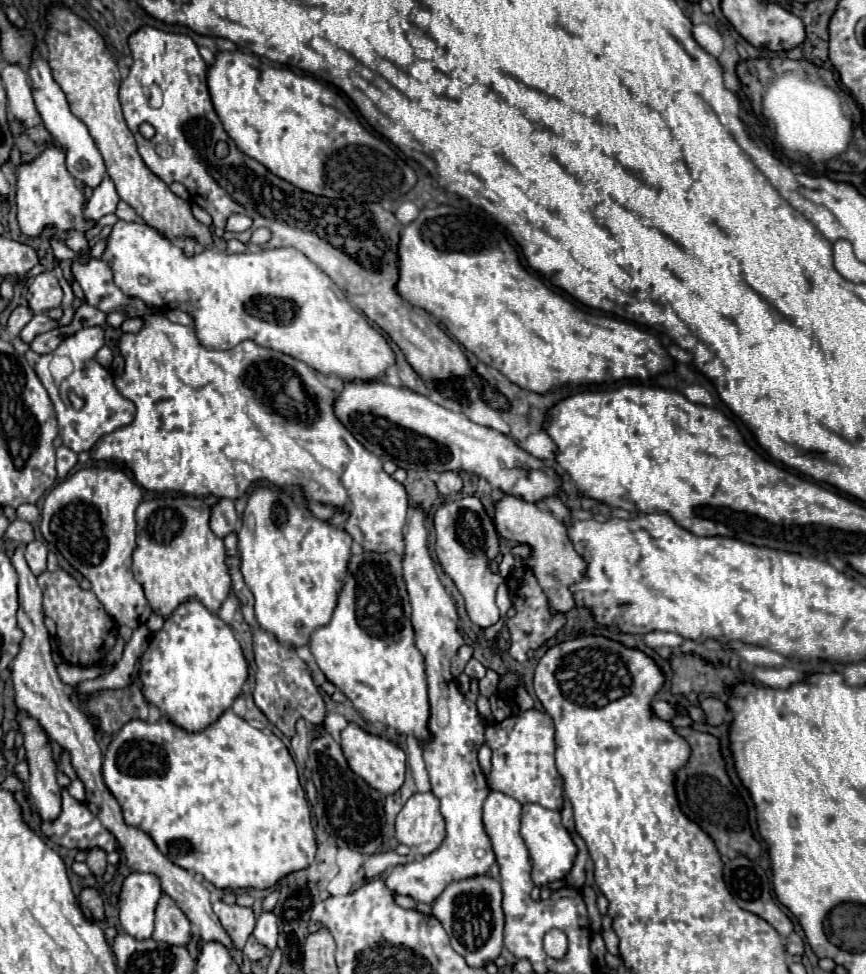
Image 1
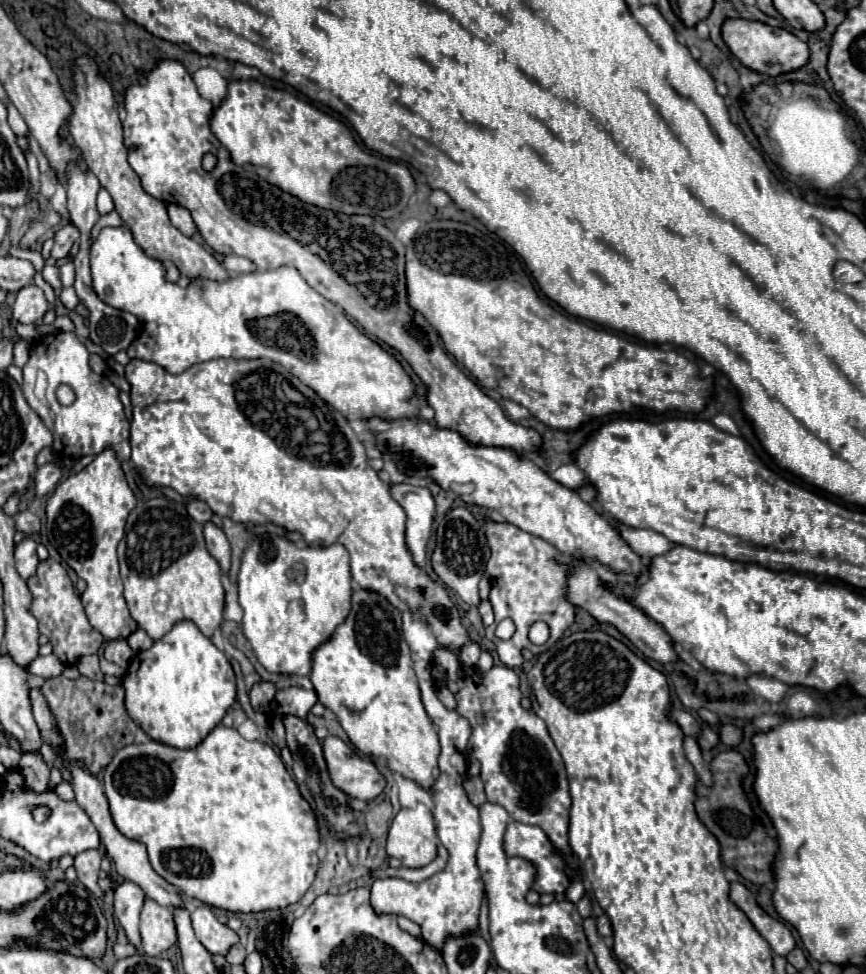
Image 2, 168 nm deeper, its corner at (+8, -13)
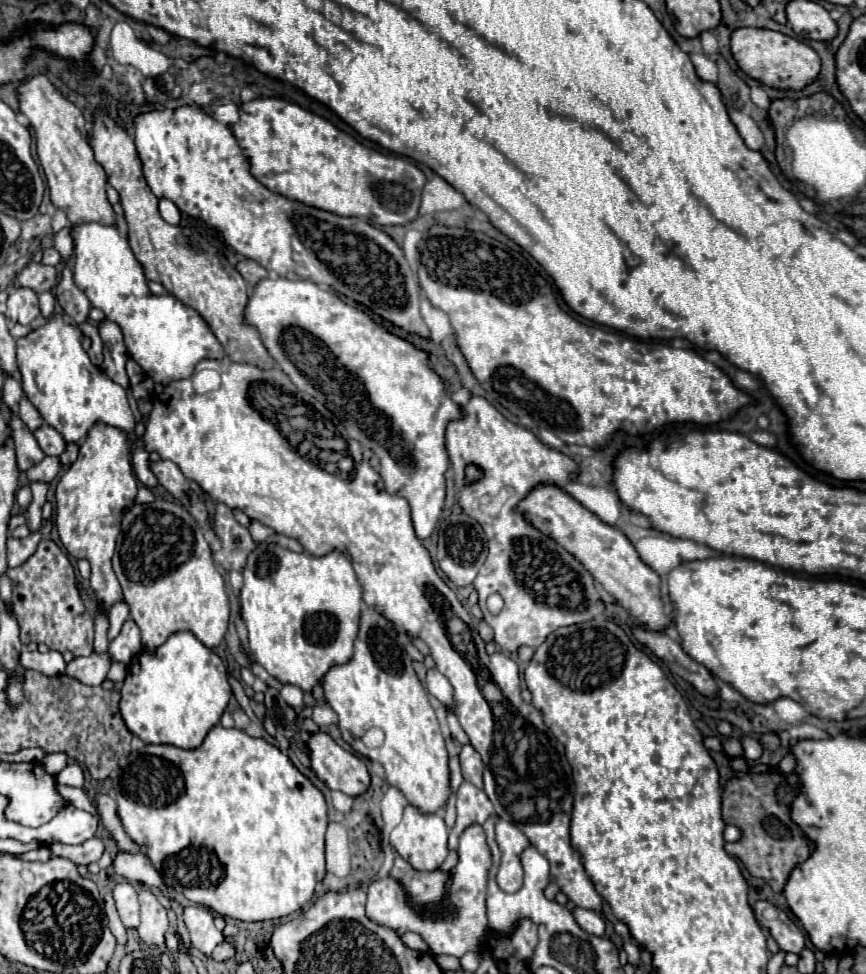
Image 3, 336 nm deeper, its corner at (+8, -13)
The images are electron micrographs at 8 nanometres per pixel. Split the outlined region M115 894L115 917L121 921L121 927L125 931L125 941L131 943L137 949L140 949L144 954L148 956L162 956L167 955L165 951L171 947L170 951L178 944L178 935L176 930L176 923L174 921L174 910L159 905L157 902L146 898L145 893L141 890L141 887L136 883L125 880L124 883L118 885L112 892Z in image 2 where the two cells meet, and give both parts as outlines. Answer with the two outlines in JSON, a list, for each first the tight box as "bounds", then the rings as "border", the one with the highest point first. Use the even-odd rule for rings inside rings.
[{"bounds":[112,880,145,950],"border":[[[125,880],[112,892],[115,894],[115,917],[121,921],[125,931],[125,941],[142,950],[140,934],[140,913],[145,903],[145,893],[136,883]]]},{"bounds":[140,899,178,956],"border":[[[145,899],[140,913],[140,934],[142,939],[142,952],[148,956],[167,955],[165,951],[171,947],[170,951],[178,944],[176,923],[174,921],[174,910],[159,905],[157,902]]]}]

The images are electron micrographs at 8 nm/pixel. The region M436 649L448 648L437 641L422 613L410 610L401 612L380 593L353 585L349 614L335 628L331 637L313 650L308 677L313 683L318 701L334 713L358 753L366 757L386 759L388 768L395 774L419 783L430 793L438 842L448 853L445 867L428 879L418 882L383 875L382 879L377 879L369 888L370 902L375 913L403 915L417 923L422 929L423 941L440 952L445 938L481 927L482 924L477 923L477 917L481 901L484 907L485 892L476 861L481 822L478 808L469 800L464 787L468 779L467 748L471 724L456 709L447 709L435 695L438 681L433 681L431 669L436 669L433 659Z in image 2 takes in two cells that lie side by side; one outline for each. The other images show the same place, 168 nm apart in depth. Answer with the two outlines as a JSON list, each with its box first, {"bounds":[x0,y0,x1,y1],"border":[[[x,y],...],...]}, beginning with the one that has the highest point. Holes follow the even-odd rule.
[{"bounds":[308,585,440,790],"border":[[[353,585],[349,614],[335,628],[331,637],[313,650],[308,677],[313,683],[318,701],[334,713],[358,753],[366,757],[386,759],[388,768],[395,774],[419,783],[425,790],[433,786],[440,773],[440,741],[422,703],[410,649],[403,638],[400,609],[395,608],[380,593]]]},{"bounds":[369,611,485,952],"border":[[[419,611],[402,612],[402,630],[403,638],[410,649],[425,712],[433,723],[440,741],[438,758],[440,773],[428,792],[433,801],[432,814],[438,842],[446,849],[448,858],[442,871],[423,881],[411,882],[397,877],[381,876],[382,879],[377,879],[373,885],[369,885],[370,902],[375,913],[403,915],[417,923],[422,929],[423,941],[440,952],[445,938],[468,933],[482,925],[477,923],[477,917],[481,901],[484,907],[485,892],[481,871],[476,861],[481,822],[478,808],[469,800],[464,787],[468,779],[467,748],[471,737],[471,724],[456,709],[447,709],[435,695],[438,681],[433,681],[431,673],[431,669],[436,669],[433,652],[436,649],[448,648],[437,641],[424,615]]]}]

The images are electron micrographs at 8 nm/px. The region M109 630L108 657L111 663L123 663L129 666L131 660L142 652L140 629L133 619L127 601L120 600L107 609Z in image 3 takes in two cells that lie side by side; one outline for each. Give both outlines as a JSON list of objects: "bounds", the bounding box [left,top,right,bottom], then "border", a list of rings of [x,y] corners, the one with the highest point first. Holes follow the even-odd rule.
[{"bounds":[107,600,130,642],"border":[[[120,600],[115,603],[111,608],[107,609],[108,612],[108,621],[109,621],[109,630],[107,632],[107,639],[111,642],[119,633],[121,633],[121,627],[123,623],[127,621],[130,617],[130,610],[127,601]]]},{"bounds":[108,619,142,666],"border":[[[127,619],[121,627],[121,633],[109,642],[108,657],[111,663],[123,663],[129,666],[131,660],[142,652],[140,629],[133,619]]]}]

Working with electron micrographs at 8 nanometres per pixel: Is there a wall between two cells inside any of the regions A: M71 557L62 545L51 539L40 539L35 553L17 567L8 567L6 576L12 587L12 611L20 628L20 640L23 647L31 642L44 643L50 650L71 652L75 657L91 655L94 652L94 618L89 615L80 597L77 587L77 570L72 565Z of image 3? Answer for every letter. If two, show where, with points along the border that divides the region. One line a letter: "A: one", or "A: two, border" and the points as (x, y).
A: one

